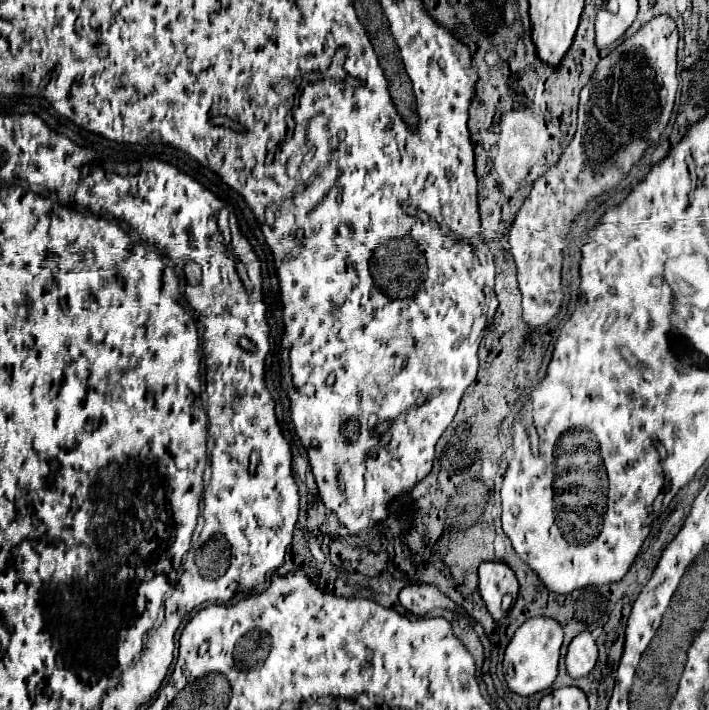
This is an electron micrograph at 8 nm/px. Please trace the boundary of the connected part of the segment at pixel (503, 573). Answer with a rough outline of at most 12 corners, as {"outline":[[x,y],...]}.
{"outline":[[483,560],[479,590],[487,610],[501,620],[501,600],[515,596],[519,582],[509,564]]}

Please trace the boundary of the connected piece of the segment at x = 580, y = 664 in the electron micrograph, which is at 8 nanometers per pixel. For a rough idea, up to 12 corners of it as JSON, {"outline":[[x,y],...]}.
{"outline":[[583,630],[569,644],[573,678],[589,674],[597,662],[595,638]]}

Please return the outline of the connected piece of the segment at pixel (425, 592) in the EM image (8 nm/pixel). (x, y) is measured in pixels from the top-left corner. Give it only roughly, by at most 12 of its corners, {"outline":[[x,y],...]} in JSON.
{"outline":[[407,584],[399,600],[415,616],[455,608],[435,584]]}

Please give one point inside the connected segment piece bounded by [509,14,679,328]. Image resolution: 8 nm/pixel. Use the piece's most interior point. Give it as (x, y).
(625, 106)

